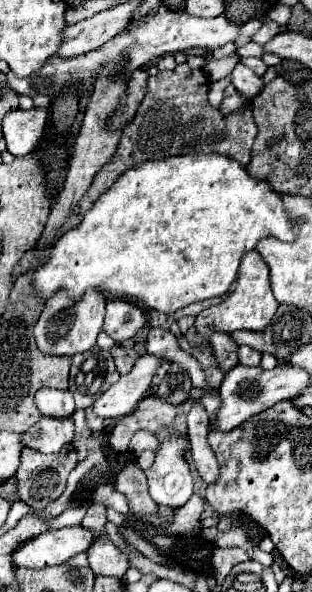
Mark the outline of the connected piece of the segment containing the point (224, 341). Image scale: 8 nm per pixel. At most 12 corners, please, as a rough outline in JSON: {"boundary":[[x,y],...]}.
{"boundary":[[225,332],[209,338],[219,366],[227,372],[239,364],[237,344]]}

